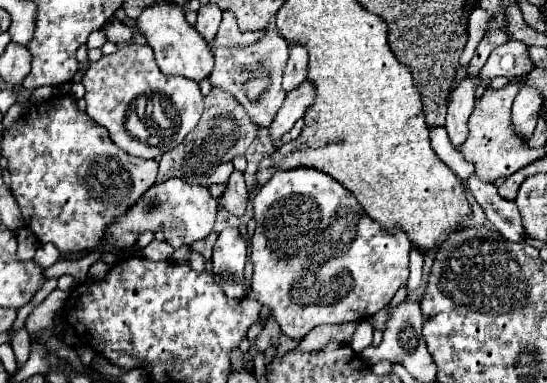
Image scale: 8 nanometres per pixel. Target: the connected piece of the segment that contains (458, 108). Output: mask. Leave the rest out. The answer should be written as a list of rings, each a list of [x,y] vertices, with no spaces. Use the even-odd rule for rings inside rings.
[[[469,66],[465,68],[465,76],[457,82],[457,86],[449,92],[449,104],[447,104],[447,120],[445,128],[449,132],[449,138],[453,146],[459,146],[467,138],[467,118],[475,104],[475,92],[477,86],[481,86],[481,76],[471,76]]]

